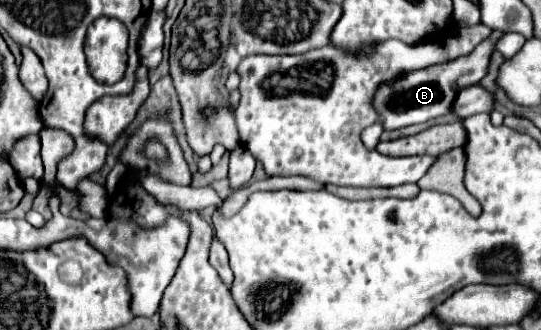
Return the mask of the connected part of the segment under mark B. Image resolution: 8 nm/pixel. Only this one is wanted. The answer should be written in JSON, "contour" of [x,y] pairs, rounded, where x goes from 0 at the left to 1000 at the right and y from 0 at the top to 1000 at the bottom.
{"contour":[[[913,94],[898,124],[891,124],[872,161],[865,161],[858,173],[847,173],[839,185],[824,185],[824,191],[813,191],[813,197],[769,209],[769,215],[747,215],[725,252],[699,258],[699,270],[688,294],[688,324],[695,330],[710,397],[739,391],[739,385],[765,379],[765,373],[787,373],[802,355],[832,342],[832,318],[835,318],[847,270],[865,264],[865,258],[880,258],[898,227],[906,167],[909,167],[909,148],[913,148],[913,124],[924,106],[928,106],[924,94]]]}

